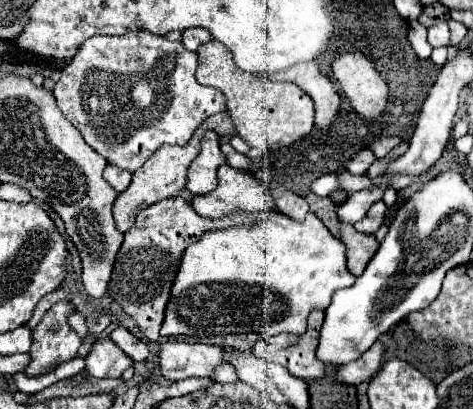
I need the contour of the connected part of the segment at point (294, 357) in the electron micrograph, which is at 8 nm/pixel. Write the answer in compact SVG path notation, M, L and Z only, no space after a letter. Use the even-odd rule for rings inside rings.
M313 311L309 315L307 333L299 337L289 333L281 333L277 337L261 337L251 351L261 359L283 365L289 373L301 379L321 379L325 373L325 365L315 355L321 325L323 311Z

